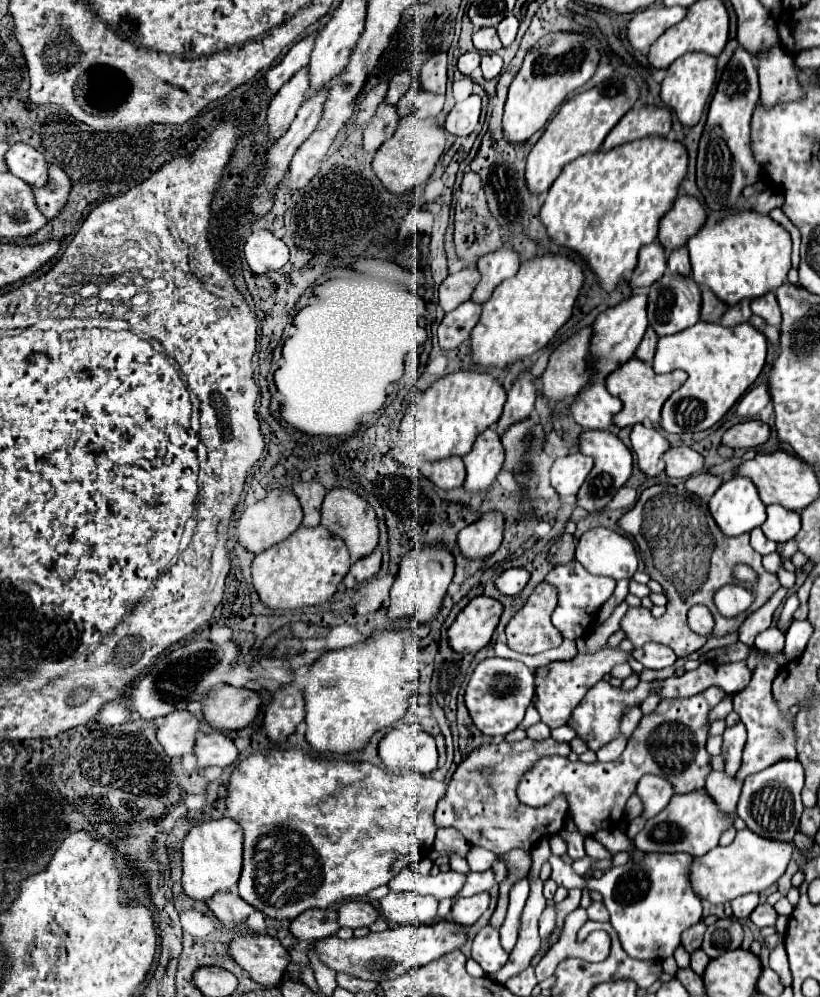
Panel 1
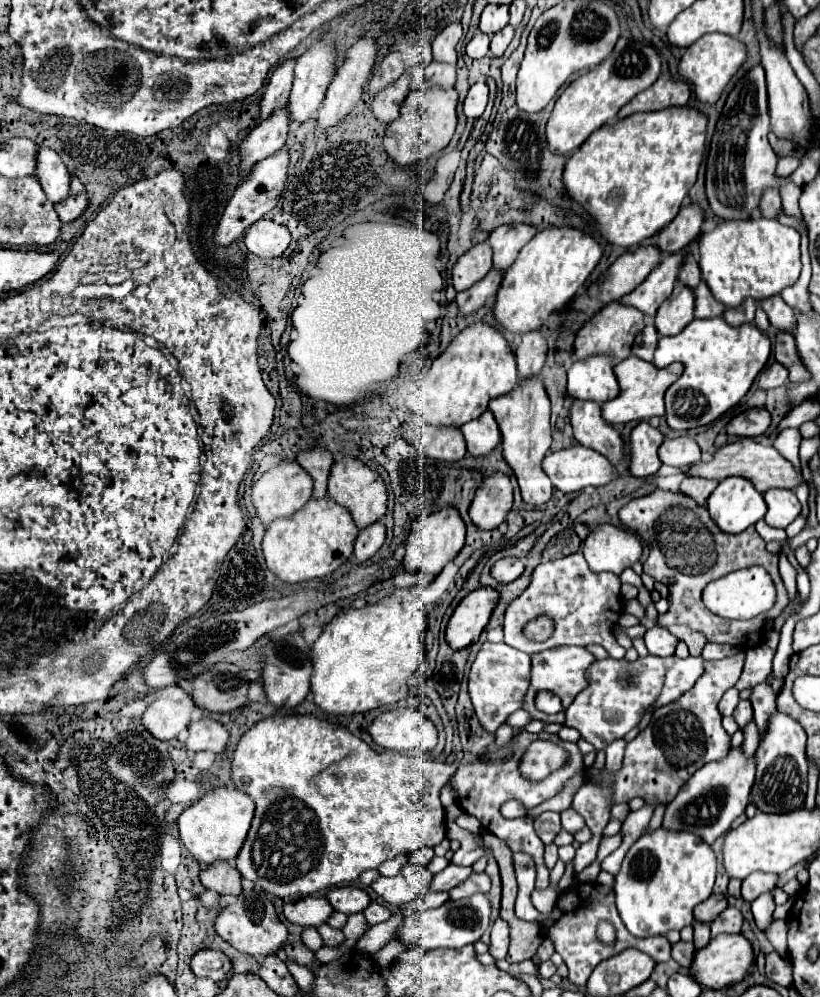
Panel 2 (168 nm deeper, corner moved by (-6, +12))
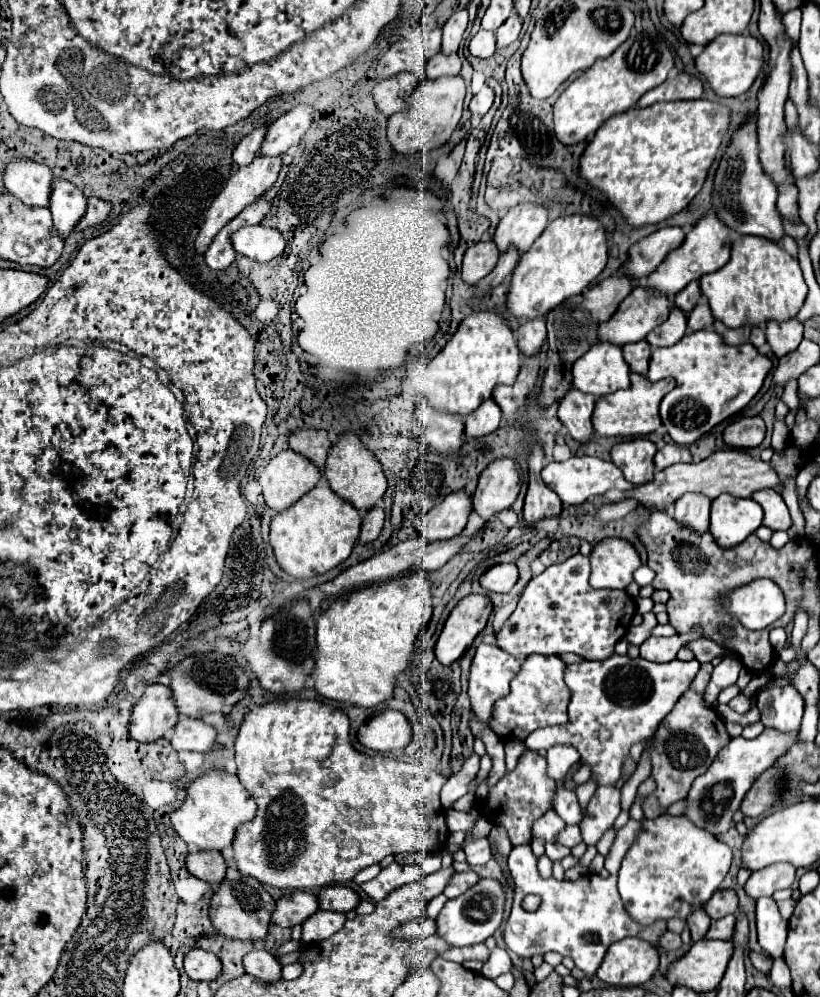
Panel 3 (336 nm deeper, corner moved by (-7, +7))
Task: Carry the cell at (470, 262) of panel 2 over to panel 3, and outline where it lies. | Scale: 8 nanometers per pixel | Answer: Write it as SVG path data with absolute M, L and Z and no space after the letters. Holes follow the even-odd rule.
M491 240L477 242L475 246L467 248L463 256L463 270L461 270L463 282L469 286L477 284L481 278L485 278L495 268L497 260L499 260L499 250Z

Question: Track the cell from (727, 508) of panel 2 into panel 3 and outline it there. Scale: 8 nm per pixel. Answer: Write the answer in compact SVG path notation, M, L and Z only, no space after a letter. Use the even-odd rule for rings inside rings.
M721 494L711 506L709 532L719 546L731 548L753 534L763 520L763 508L753 498L735 498Z

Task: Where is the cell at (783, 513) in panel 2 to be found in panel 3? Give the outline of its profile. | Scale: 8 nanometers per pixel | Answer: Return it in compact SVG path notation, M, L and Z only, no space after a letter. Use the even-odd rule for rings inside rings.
M765 488L765 490L759 490L751 496L753 500L757 500L761 504L761 508L765 510L765 518L763 518L763 526L771 528L771 530L789 530L793 520L789 516L789 510L787 510L787 504L783 502L781 494L771 490L771 488Z

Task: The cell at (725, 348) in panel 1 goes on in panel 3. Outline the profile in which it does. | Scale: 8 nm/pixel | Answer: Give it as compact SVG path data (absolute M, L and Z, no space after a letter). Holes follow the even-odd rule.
M699 330L685 334L671 348L655 348L647 378L673 376L677 380L677 386L661 400L661 420L677 444L689 446L713 426L745 408L763 386L771 366L773 362L759 354L751 342L729 346L715 330Z

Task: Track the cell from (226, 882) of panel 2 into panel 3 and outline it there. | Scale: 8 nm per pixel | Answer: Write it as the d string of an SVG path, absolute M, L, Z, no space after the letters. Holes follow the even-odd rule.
M193 850L187 856L187 870L199 880L217 888L225 880L227 862L221 854L211 854L211 850L207 854Z

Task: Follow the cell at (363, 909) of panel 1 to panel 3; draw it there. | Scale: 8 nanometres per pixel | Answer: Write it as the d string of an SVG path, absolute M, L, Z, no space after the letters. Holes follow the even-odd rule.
M327 886L319 894L319 906L321 910L333 910L333 912L351 912L359 904L359 894L347 886Z

